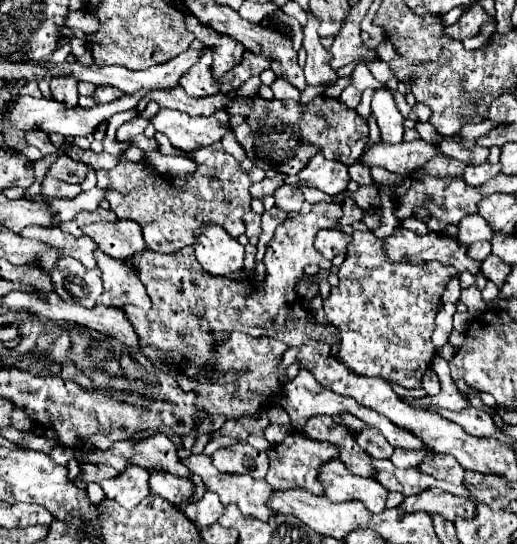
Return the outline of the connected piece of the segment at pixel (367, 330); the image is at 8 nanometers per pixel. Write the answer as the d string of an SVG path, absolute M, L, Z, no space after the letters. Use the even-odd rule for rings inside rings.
M354 232L352 242L348 244L346 260L338 270L338 286L334 286L324 298L326 320L334 328L338 328L342 336L338 356L354 374L380 376L406 388L420 388L422 376L430 368L434 358L434 346L430 338L434 332L434 318L440 306L440 298L444 294L446 284L454 276L454 268L448 268L436 260L426 264L394 264L384 254L384 242L380 238L376 238L372 232Z

